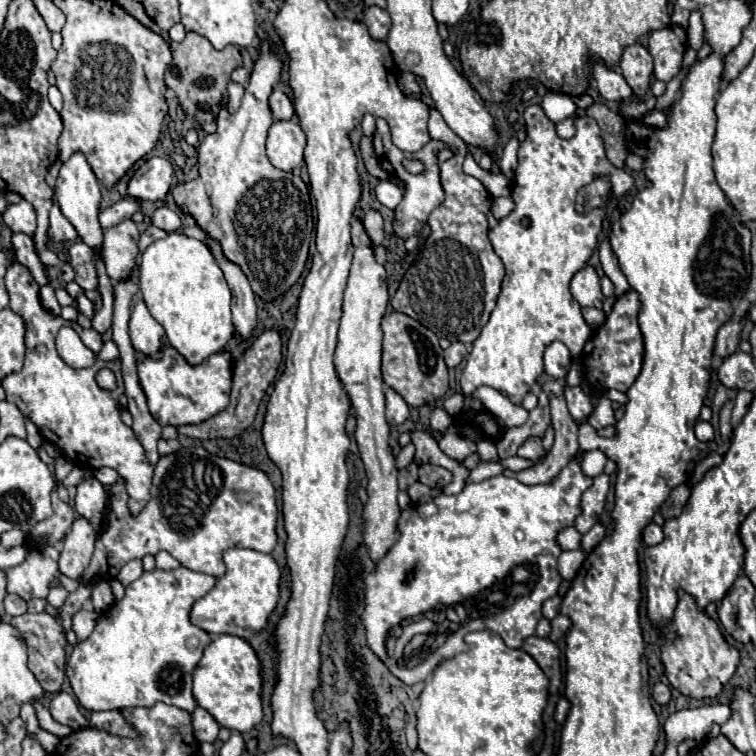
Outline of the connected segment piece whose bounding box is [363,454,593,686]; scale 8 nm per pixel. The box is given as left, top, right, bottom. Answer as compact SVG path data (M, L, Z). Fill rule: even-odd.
M575 454L569 464L547 484L521 484L517 478L493 476L483 482L473 482L463 488L457 496L437 494L431 502L421 504L419 508L407 508L401 512L399 530L401 536L395 546L387 552L387 556L377 564L375 572L367 576L367 592L365 592L365 614L363 622L367 628L369 648L387 664L387 668L405 684L413 686L431 676L433 668L449 656L465 650L463 636L475 630L491 630L497 632L511 648L519 648L523 638L535 634L535 626L541 618L541 606L547 598L555 596L561 584L561 576L557 572L557 558L561 548L557 544L557 534L567 526L573 526L575 518L581 514L581 496L593 484L593 478L585 476L581 470L581 454ZM515 568L527 568L529 580L525 584L513 582L511 574ZM449 608L455 620L449 622L449 630L445 630L445 642L437 644L437 652L419 660L415 668L401 668L395 658L387 654L387 634L393 626L397 626L405 618L413 618L427 610L443 610ZM509 630L517 630L515 638L503 634Z

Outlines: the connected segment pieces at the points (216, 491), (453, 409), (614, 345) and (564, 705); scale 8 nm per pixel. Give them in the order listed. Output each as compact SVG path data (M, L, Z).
M203 446L181 448L155 464L155 476L151 486L151 500L143 508L143 514L133 516L129 512L129 494L125 490L125 482L117 480L109 488L109 514L107 514L107 528L99 534L95 544L95 554L91 566L85 570L83 580L97 580L99 574L103 578L115 578L117 572L133 558L143 558L145 554L157 554L159 550L167 550L173 558L181 562L181 566L197 572L205 572L211 576L225 574L223 552L233 546L253 548L259 552L271 552L277 544L277 506L275 506L275 488L269 482L263 470L227 460L209 454Z
M451 394L451 396L443 402L443 408L445 408L451 416L457 416L457 414L463 410L463 396L461 396L461 394Z
M625 292L613 304L605 324L585 342L583 350L587 350L587 370L583 368L583 378L593 394L601 394L611 388L625 392L633 386L633 380L637 380L637 372L641 372L641 330L637 328L639 310L641 300L637 300L637 292Z
M561 696L561 698L559 698L559 702L557 702L557 706L555 706L555 714L553 714L555 722L557 722L557 724L563 724L563 722L565 722L567 712L569 712L569 700Z

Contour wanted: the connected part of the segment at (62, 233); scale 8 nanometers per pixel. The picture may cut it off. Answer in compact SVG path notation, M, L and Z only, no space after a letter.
M53 202L49 220L51 220L51 228L49 228L49 238L51 238L51 242L69 242L69 240L77 240L77 232L75 232L75 228L73 228L73 224L61 214L57 202Z

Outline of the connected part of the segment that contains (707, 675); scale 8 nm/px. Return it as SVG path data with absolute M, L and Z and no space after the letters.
M685 592L679 594L673 622L661 632L659 646L665 664L665 676L671 686L677 688L681 694L697 700L719 696L739 664L739 652L723 640L719 626L703 612L699 612L693 598Z

